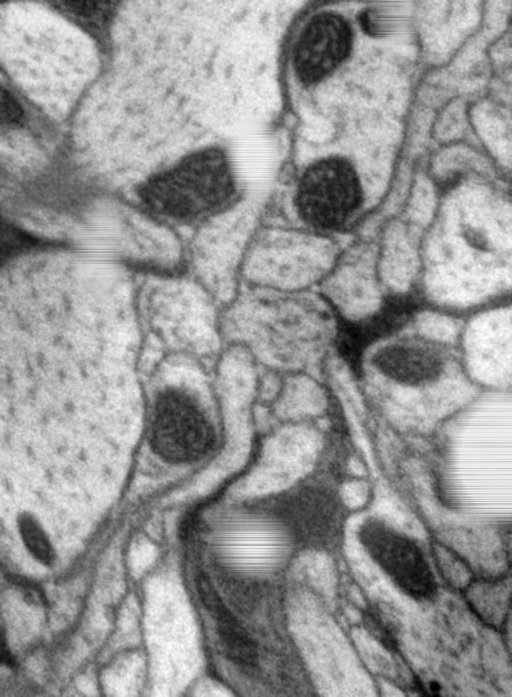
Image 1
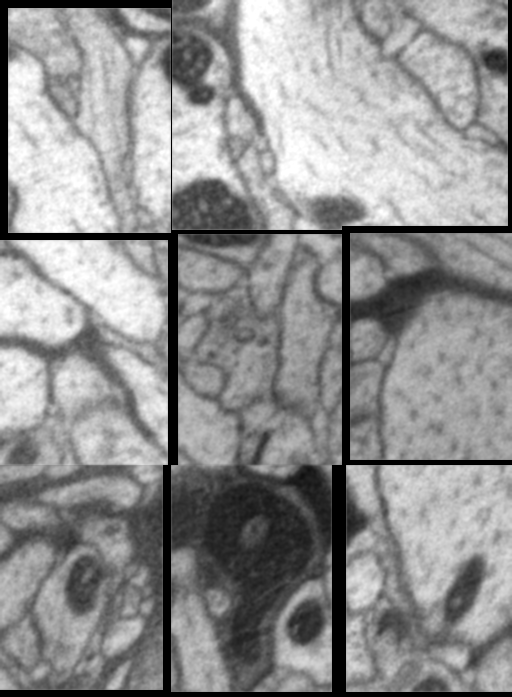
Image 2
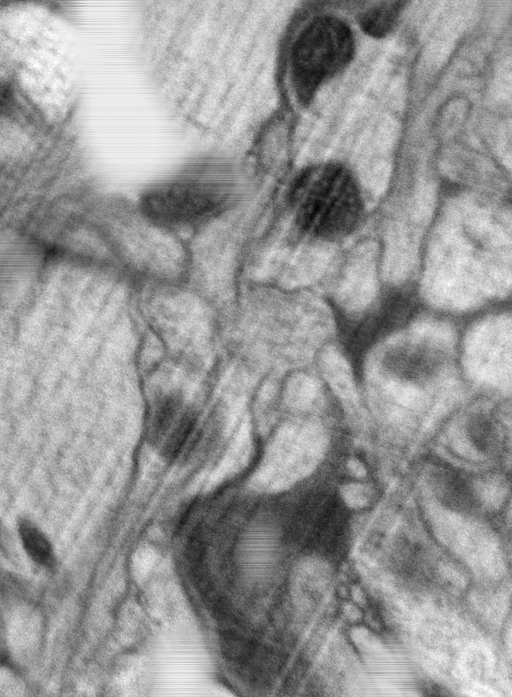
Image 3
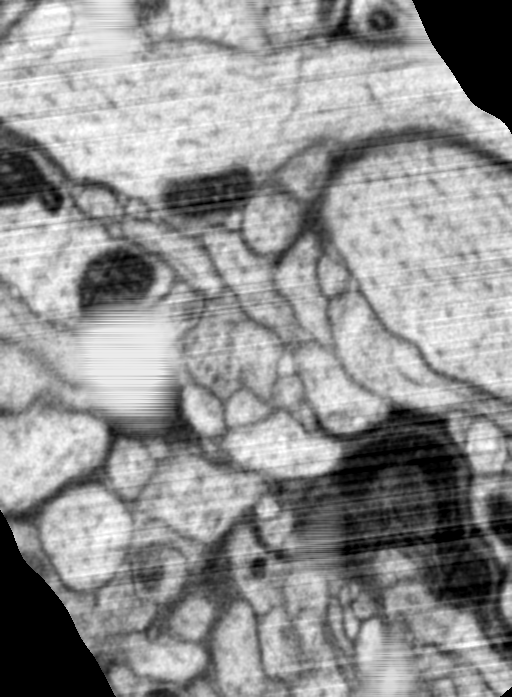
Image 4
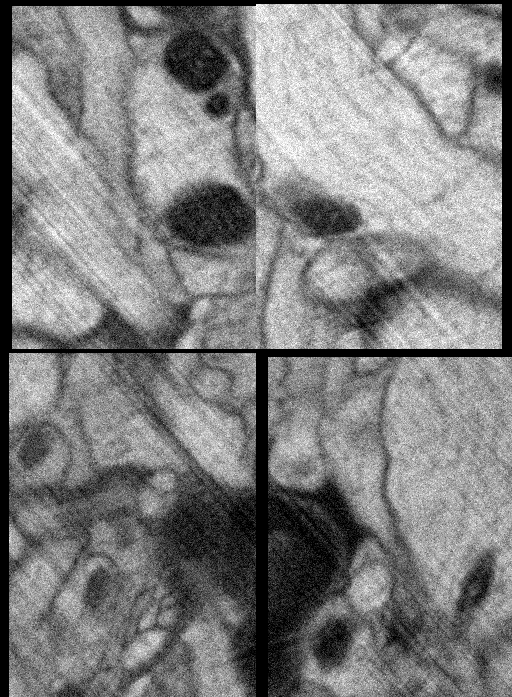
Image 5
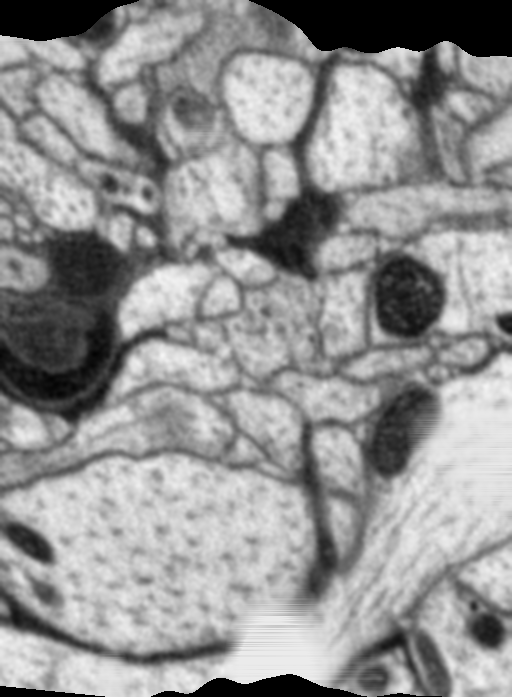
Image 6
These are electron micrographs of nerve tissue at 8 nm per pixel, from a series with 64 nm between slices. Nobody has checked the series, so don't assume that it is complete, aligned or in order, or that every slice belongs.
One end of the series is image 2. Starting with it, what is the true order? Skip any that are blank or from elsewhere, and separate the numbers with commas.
2, 5, 4, 6, 3, 1

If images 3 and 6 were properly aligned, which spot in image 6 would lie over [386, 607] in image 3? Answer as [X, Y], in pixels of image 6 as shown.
[12, 192]

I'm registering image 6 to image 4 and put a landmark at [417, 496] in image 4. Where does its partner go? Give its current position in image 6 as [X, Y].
[38, 346]

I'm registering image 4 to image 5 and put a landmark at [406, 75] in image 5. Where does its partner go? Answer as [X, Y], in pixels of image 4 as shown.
[188, 36]

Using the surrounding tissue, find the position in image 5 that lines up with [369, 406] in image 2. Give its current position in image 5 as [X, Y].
[373, 419]

